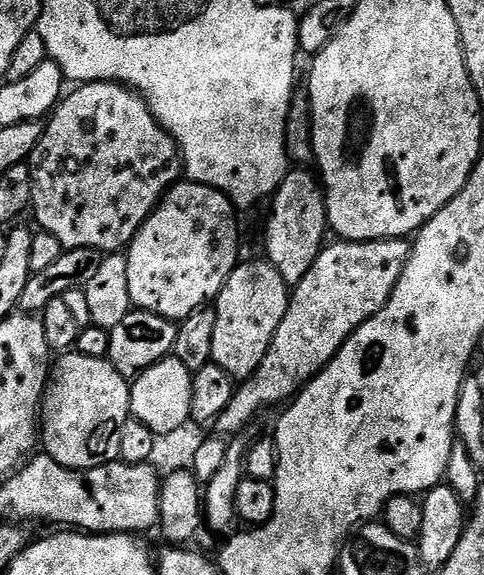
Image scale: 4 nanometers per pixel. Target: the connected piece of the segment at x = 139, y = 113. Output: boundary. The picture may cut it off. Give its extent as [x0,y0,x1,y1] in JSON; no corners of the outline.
[29,83,180,253]

